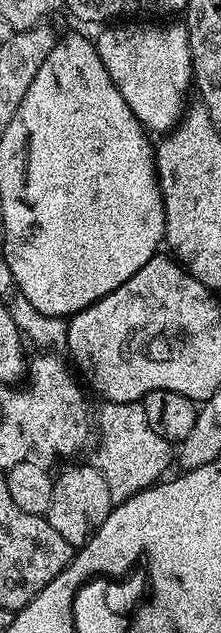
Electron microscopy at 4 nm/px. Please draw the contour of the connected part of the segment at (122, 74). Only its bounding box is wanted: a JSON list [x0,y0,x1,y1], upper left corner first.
[94,22,194,133]

